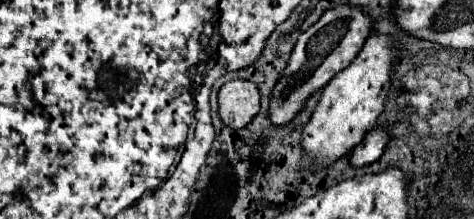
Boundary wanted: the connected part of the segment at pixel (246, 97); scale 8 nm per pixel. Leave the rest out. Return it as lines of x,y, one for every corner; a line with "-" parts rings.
230,80
218,92
220,118
226,126
240,130
260,110
258,86
250,80

